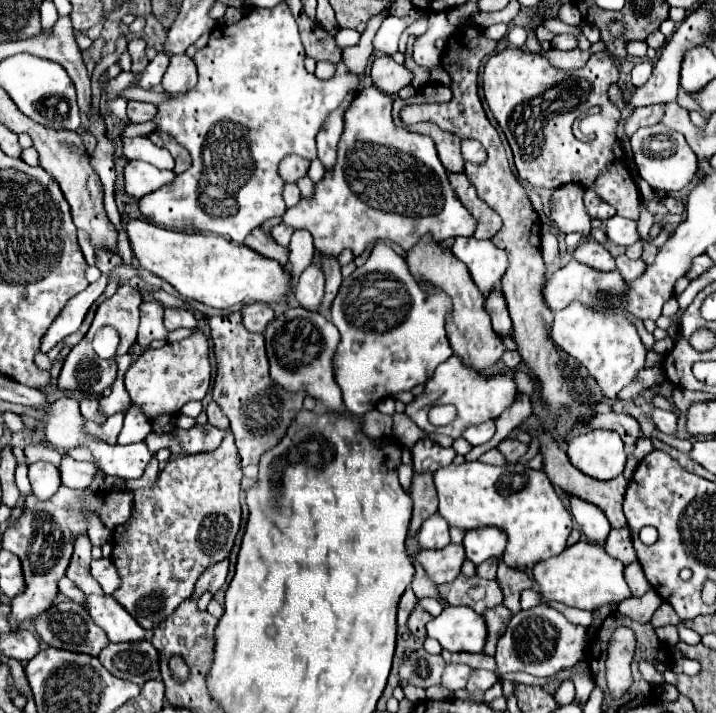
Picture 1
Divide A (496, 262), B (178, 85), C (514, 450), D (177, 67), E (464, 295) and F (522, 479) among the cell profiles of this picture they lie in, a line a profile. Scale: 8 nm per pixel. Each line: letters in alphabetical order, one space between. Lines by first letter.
A
B D
C
E
F

